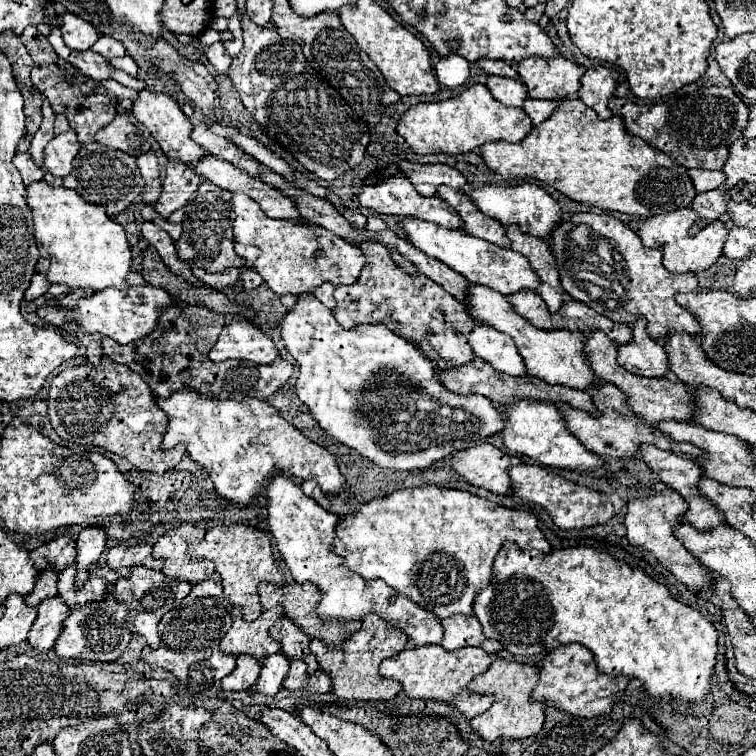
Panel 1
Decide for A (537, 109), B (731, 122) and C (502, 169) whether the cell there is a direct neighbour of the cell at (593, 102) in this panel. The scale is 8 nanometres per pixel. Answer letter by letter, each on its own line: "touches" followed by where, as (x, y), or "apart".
A: apart
B: touches (608, 106)
C: touches (592, 109)

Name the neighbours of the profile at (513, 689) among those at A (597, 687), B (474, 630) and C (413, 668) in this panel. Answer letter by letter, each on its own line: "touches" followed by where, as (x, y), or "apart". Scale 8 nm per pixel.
A: touches (534, 688)
B: apart
C: touches (481, 692)

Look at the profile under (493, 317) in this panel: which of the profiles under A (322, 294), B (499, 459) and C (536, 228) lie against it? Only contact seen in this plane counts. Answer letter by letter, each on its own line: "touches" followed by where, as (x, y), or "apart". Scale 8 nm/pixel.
A: apart
B: apart
C: apart

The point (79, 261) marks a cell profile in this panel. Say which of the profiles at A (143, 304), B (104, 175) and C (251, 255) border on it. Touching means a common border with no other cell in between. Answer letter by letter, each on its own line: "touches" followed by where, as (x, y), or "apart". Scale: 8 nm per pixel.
A: touches (112, 287)
B: touches (89, 201)
C: apart

